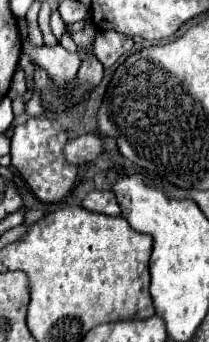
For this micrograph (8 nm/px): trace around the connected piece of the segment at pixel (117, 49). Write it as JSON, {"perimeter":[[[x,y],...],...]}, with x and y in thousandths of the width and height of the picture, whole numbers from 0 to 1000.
{"perimeter":[[[478,88],[459,99],[450,158],[507,199],[526,199],[622,140],[632,140],[632,111],[603,99],[574,99],[555,88]]]}

